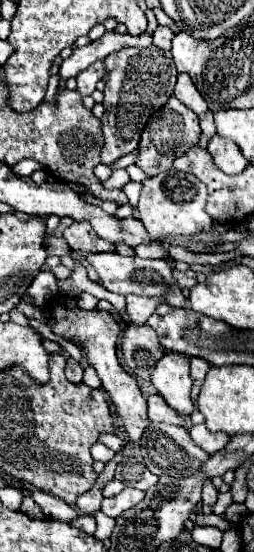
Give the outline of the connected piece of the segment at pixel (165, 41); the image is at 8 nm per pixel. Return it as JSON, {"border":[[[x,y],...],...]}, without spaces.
{"border":[[[159,26],[153,32],[153,46],[157,46],[159,50],[171,50],[171,40],[173,40],[173,32],[165,26]]]}

